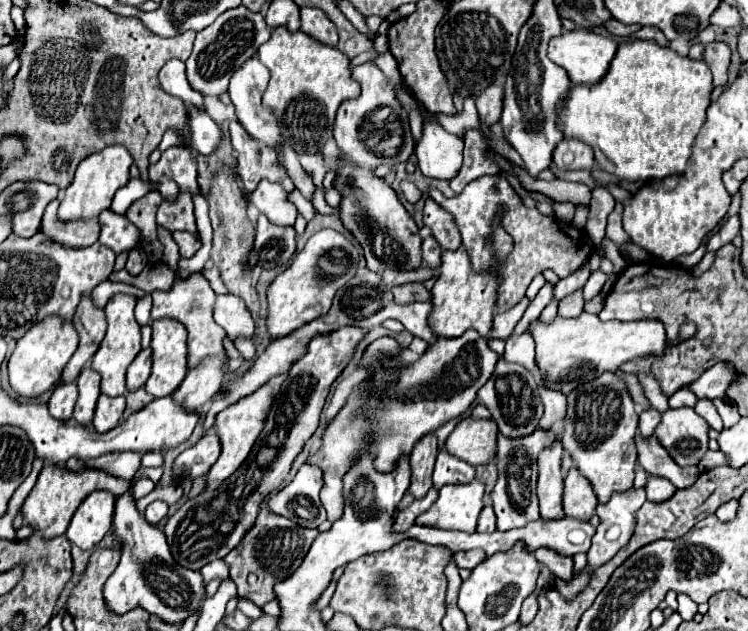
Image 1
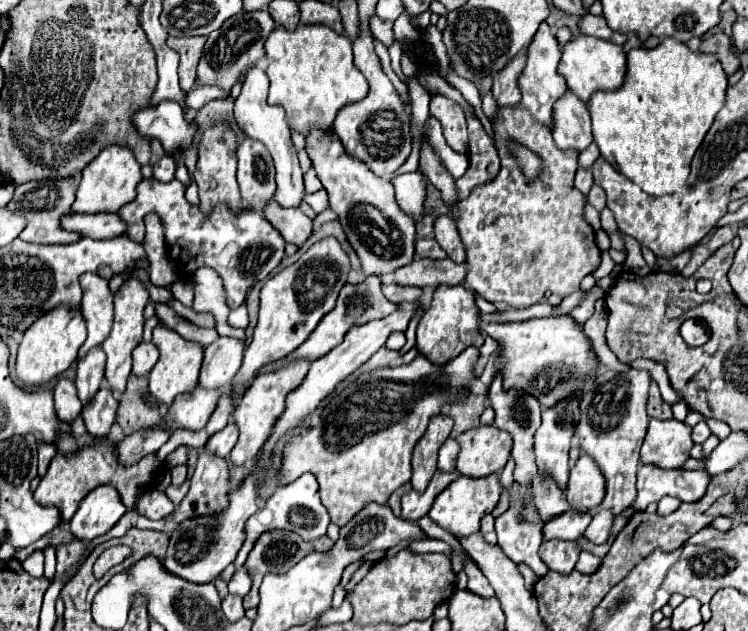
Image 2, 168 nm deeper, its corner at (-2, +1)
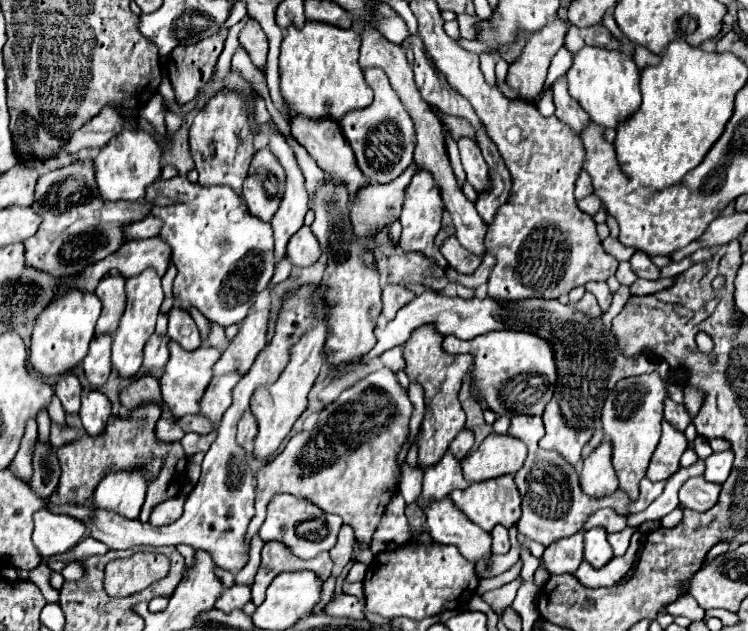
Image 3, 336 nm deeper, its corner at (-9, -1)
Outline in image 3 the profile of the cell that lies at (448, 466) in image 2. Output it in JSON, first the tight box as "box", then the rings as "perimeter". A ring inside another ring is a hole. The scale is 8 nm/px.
{"box":[450,428,474,460],"perimeter":[[[464,428],[464,430],[452,440],[452,444],[450,444],[450,452],[454,454],[454,458],[462,460],[462,458],[466,458],[468,450],[472,448],[472,444],[474,444],[474,434],[472,434],[470,430]]]}

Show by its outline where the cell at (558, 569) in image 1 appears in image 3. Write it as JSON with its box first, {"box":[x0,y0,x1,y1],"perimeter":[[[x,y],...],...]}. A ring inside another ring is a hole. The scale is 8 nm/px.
{"box":[544,532,584,574],"perimeter":[[[578,532],[570,538],[562,538],[544,550],[544,566],[550,574],[574,574],[584,560],[584,534]]]}

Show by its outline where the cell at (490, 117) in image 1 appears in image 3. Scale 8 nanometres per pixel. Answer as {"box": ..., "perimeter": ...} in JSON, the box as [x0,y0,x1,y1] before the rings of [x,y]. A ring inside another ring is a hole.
{"box":[506,18,566,100],"perimeter":[[[554,18],[542,32],[534,32],[534,36],[526,40],[522,54],[510,64],[506,84],[522,96],[522,100],[532,100],[542,92],[550,60],[564,46],[564,36],[566,22]]]}

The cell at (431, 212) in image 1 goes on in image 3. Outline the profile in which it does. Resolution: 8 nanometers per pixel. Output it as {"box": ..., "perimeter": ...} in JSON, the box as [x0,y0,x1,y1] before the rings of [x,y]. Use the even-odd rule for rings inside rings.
{"box":[440,236,480,274],"perimeter":[[[448,236],[440,248],[442,256],[448,260],[448,266],[452,266],[454,270],[462,272],[462,274],[468,274],[468,272],[474,272],[480,264],[480,256],[468,252],[458,240],[456,236]]]}

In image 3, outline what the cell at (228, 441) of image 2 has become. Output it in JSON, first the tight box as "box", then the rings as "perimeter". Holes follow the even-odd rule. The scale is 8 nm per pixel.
{"box":[236,412,258,446],"perimeter":[[[246,412],[246,414],[242,416],[242,420],[238,422],[238,434],[236,434],[236,442],[238,442],[240,446],[244,446],[246,442],[254,440],[256,432],[258,432],[258,428],[256,428],[256,420],[254,420],[254,416],[252,416],[250,412]]]}

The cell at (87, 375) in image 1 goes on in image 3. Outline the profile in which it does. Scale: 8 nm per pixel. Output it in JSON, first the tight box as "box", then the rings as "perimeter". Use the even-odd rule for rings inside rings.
{"box":[82,334,112,388],"perimeter":[[[108,334],[96,336],[90,344],[90,350],[88,350],[86,358],[82,360],[86,380],[90,382],[92,388],[100,388],[102,384],[106,384],[106,380],[112,372],[110,348],[112,348],[112,338]]]}

